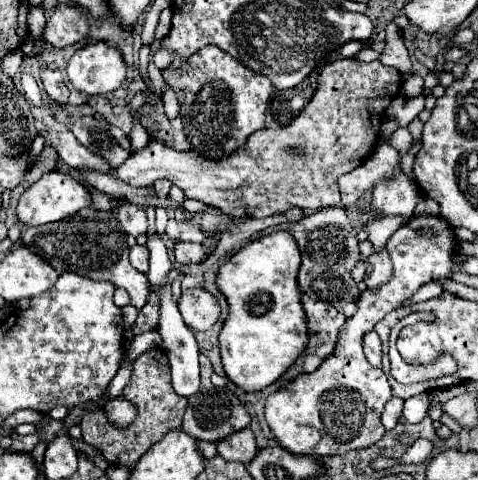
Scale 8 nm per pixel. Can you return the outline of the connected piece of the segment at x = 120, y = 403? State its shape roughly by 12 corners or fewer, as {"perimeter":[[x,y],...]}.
{"perimeter":[[124,396],[104,404],[114,426],[128,428],[136,420],[136,404]]}

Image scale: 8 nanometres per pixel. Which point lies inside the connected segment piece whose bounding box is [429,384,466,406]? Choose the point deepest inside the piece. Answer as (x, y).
(442, 395)

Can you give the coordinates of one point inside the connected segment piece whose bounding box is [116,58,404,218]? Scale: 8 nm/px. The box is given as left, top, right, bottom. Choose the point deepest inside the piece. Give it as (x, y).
(299, 165)

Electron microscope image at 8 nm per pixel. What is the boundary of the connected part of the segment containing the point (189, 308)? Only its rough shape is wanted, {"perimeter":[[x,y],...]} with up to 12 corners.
{"perimeter":[[204,288],[184,290],[178,308],[190,330],[210,330],[218,300]]}

